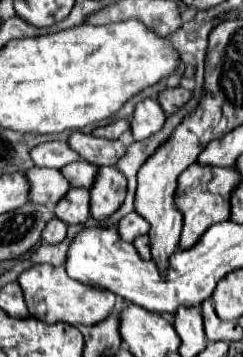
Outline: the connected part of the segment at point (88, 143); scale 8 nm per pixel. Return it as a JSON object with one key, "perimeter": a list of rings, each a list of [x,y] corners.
{"perimeter":[[[73,132],[69,138],[69,146],[87,162],[95,166],[115,166],[117,160],[127,152],[127,146],[119,140],[95,138],[91,134]]]}

